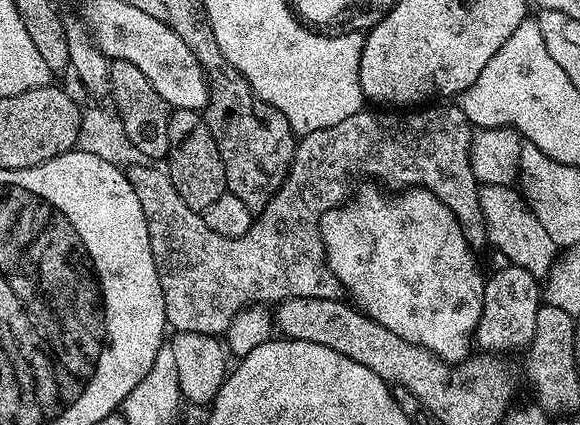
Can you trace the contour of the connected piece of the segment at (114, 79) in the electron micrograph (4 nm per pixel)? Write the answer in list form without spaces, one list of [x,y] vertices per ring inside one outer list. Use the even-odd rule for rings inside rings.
[[[114,59],[109,62],[108,90],[111,106],[125,127],[125,135],[148,161],[160,161],[168,154],[168,117],[170,108],[167,101],[146,81],[146,76],[130,61]]]

